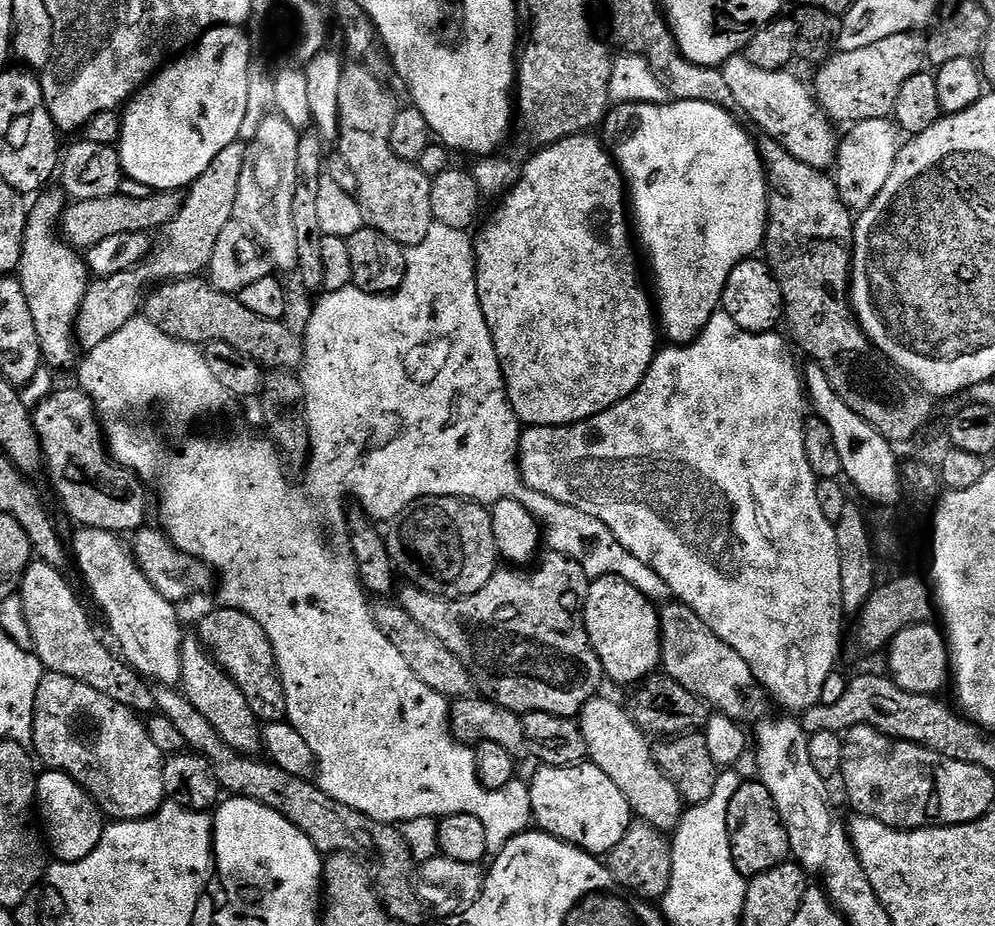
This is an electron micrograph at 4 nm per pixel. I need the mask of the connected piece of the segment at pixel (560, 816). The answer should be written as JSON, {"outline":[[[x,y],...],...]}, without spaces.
{"outline":[[[590,762],[572,768],[537,767],[528,784],[532,819],[535,827],[548,832],[597,858],[609,852],[626,838],[626,830],[634,822],[634,813],[626,794],[614,786],[613,780]]]}

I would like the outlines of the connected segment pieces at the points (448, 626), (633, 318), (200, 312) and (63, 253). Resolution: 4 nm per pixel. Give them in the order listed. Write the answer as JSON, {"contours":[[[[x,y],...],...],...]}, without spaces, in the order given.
{"contours":[[[[545,551],[539,557],[539,560],[540,565],[529,576],[524,573],[524,570],[517,570],[512,566],[504,566],[508,568],[501,567],[490,578],[490,582],[486,582],[486,586],[482,586],[482,590],[478,590],[478,594],[470,594],[461,600],[444,600],[441,596],[426,594],[421,588],[404,586],[404,589],[402,589],[403,587],[399,589],[399,592],[401,592],[398,603],[400,607],[406,610],[406,614],[410,614],[410,618],[414,622],[418,622],[418,626],[422,626],[422,630],[434,634],[434,638],[438,638],[438,642],[442,642],[442,646],[446,646],[446,650],[450,650],[450,654],[454,654],[462,661],[468,673],[472,675],[473,685],[479,691],[481,688],[484,691],[481,693],[485,697],[495,700],[497,704],[501,704],[502,707],[508,708],[517,714],[545,712],[546,714],[558,714],[559,716],[576,718],[579,717],[581,710],[586,706],[586,702],[597,699],[599,692],[596,691],[599,690],[600,683],[605,683],[606,680],[602,662],[598,658],[598,654],[584,629],[584,607],[586,606],[586,594],[588,593],[590,578],[586,574],[586,570],[582,570],[582,566],[578,562],[566,558],[560,552]]],[[[592,134],[568,136],[565,140],[559,140],[557,144],[541,147],[537,151],[540,153],[530,157],[528,165],[526,163],[523,165],[516,187],[499,201],[500,209],[493,214],[492,221],[474,236],[478,302],[482,306],[486,326],[490,326],[490,334],[494,338],[500,369],[504,372],[504,385],[508,387],[508,401],[524,426],[560,428],[564,424],[581,424],[584,420],[610,410],[615,404],[634,394],[634,390],[638,390],[646,370],[650,370],[652,359],[658,351],[658,343],[656,344],[658,316],[654,311],[654,300],[649,289],[647,292],[643,282],[640,281],[640,264],[636,261],[634,232],[630,227],[630,212],[626,207],[624,175],[616,167],[611,151],[594,137]]],[[[204,278],[170,280],[153,287],[142,305],[143,315],[158,330],[187,344],[207,346],[226,342],[264,370],[296,370],[304,363],[304,343],[299,331],[291,332],[284,320],[258,318],[242,306],[239,295],[220,292]]],[[[41,191],[35,197],[36,205],[33,203],[28,213],[28,225],[24,231],[24,253],[20,259],[18,279],[22,290],[25,291],[31,317],[34,318],[43,363],[52,370],[75,369],[78,364],[76,319],[82,306],[82,298],[86,298],[90,273],[85,257],[65,242],[58,231],[60,218],[66,207],[63,191],[48,191]]]]}

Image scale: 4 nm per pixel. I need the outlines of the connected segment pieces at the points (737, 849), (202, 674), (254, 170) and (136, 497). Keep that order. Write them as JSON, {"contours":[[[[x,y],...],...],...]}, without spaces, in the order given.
{"contours":[[[[745,779],[738,786],[738,794],[730,798],[728,837],[734,866],[745,878],[762,874],[789,859],[790,838],[786,834],[786,826],[774,806],[774,798],[770,798],[770,790],[766,790],[759,779]]],[[[185,639],[180,646],[180,683],[184,699],[218,730],[218,738],[226,742],[236,752],[249,758],[256,758],[262,752],[262,724],[256,719],[254,710],[250,710],[250,702],[246,702],[246,694],[238,690],[238,686],[206,651],[199,639]]],[[[269,114],[258,134],[247,145],[242,178],[232,211],[235,223],[241,224],[266,253],[273,269],[293,271],[298,262],[298,238],[294,234],[294,190],[298,182],[298,142],[301,133],[277,114]]],[[[79,387],[64,388],[53,391],[52,395],[47,400],[41,401],[35,405],[34,408],[34,423],[36,425],[36,433],[40,439],[40,449],[44,455],[44,464],[46,465],[46,472],[48,468],[48,476],[52,479],[52,488],[56,491],[56,496],[60,499],[60,504],[64,507],[65,512],[72,520],[77,520],[77,525],[85,528],[97,528],[98,530],[106,530],[107,532],[114,532],[117,534],[131,534],[138,531],[138,529],[145,527],[149,523],[148,520],[148,488],[149,485],[141,480],[136,473],[130,471],[128,468],[123,468],[122,465],[117,464],[112,459],[107,447],[106,436],[102,431],[102,421],[96,411],[96,406],[93,404],[91,398],[87,396]]]]}

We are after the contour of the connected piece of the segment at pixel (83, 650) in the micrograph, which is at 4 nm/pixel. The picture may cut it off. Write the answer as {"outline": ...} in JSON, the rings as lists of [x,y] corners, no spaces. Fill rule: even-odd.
{"outline":[[[33,562],[28,565],[24,577],[20,583],[18,599],[20,605],[26,610],[26,622],[30,622],[30,635],[34,638],[32,651],[41,660],[45,669],[49,672],[61,672],[78,682],[86,682],[86,686],[94,686],[98,694],[106,694],[114,698],[114,702],[122,702],[130,711],[137,714],[152,714],[156,712],[156,694],[153,687],[140,675],[135,672],[111,647],[100,641],[92,620],[88,617],[86,609],[80,605],[74,589],[68,585],[65,573],[59,568],[50,566],[43,562]]]}

